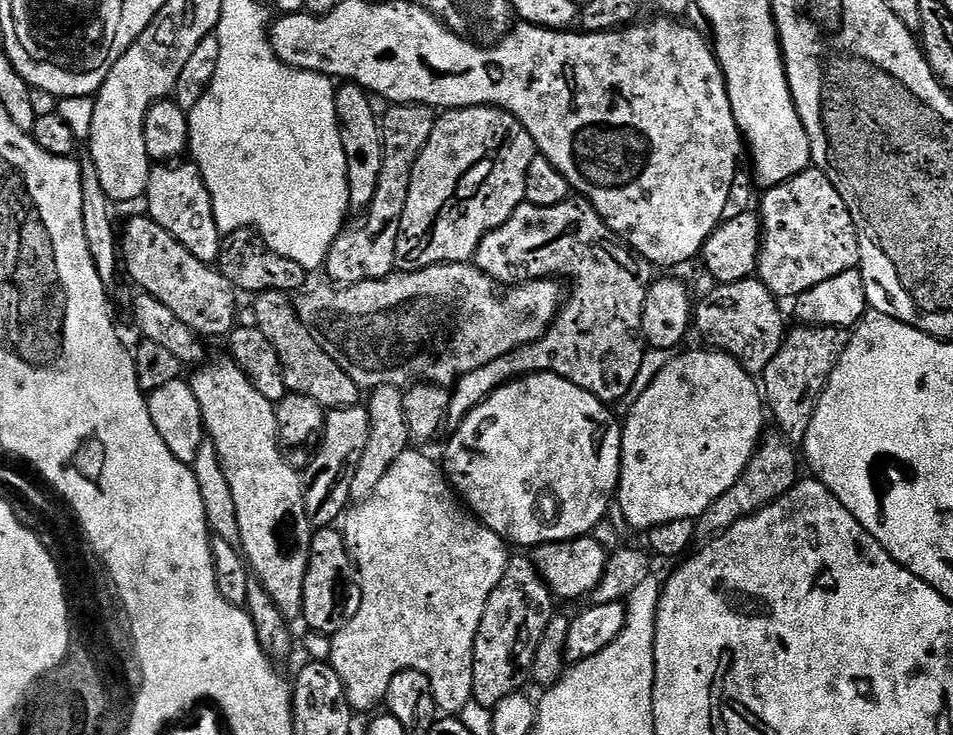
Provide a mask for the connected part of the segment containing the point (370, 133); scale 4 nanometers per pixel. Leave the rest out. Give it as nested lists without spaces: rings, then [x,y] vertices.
[[[344,82],[336,88],[334,110],[338,118],[338,134],[342,138],[342,150],[346,154],[349,209],[366,210],[378,188],[378,174],[382,170],[382,142],[378,112],[372,109],[369,93],[359,84]]]

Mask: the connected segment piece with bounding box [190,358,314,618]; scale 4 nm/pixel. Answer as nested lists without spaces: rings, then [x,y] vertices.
[[[230,358],[216,360],[197,367],[190,376],[192,393],[198,398],[202,410],[204,430],[207,439],[216,448],[226,482],[230,484],[230,494],[234,496],[234,514],[238,516],[238,545],[255,583],[264,587],[264,592],[274,602],[274,606],[286,618],[299,617],[302,613],[302,590],[306,586],[306,570],[310,562],[313,526],[308,520],[304,505],[304,485],[302,476],[284,461],[285,453],[278,439],[278,422],[273,401],[262,398],[258,390],[246,378]]]

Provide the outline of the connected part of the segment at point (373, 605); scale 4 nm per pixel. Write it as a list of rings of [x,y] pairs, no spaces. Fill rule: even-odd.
[[[420,450],[403,452],[390,466],[386,476],[382,478],[382,482],[379,482],[378,488],[368,498],[359,501],[355,505],[356,509],[353,507],[342,520],[342,531],[344,541],[348,547],[348,558],[351,567],[354,569],[355,579],[356,576],[360,579],[360,609],[353,614],[352,621],[349,624],[347,621],[340,631],[331,637],[332,657],[330,657],[330,663],[333,670],[338,674],[338,678],[342,678],[344,689],[348,691],[349,706],[357,713],[368,712],[371,708],[378,707],[379,704],[381,707],[385,703],[388,687],[394,678],[394,674],[405,672],[406,670],[421,672],[426,676],[432,687],[437,709],[441,713],[459,714],[467,703],[472,702],[474,642],[478,634],[478,626],[482,622],[482,614],[486,610],[486,602],[490,598],[494,586],[498,586],[498,582],[502,582],[502,574],[510,562],[510,555],[508,556],[507,552],[509,549],[506,547],[505,541],[495,536],[475,516],[465,511],[457,493],[450,487],[441,465],[437,461],[435,464],[430,457],[423,456],[422,453],[424,452]]]

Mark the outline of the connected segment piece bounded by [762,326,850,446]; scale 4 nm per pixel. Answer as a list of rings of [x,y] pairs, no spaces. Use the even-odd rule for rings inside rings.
[[[796,326],[796,329],[789,331],[784,338],[784,345],[774,354],[774,362],[766,366],[762,373],[762,395],[770,413],[770,420],[776,423],[775,431],[783,436],[793,446],[803,445],[806,434],[810,430],[810,422],[816,413],[816,401],[824,392],[836,363],[842,358],[846,350],[849,333],[842,328],[813,328],[811,326]]]

